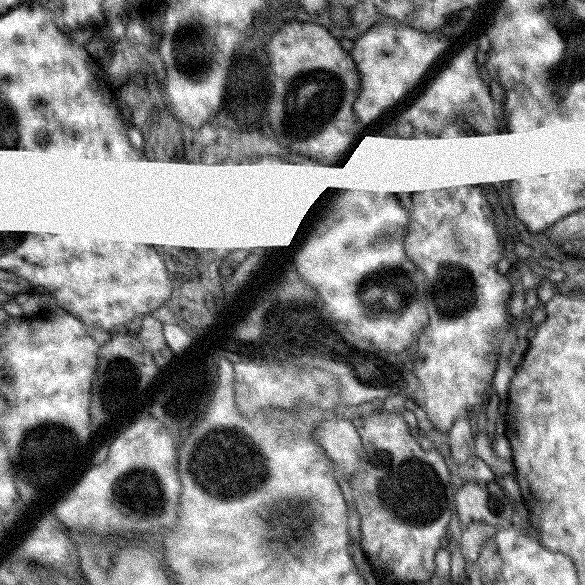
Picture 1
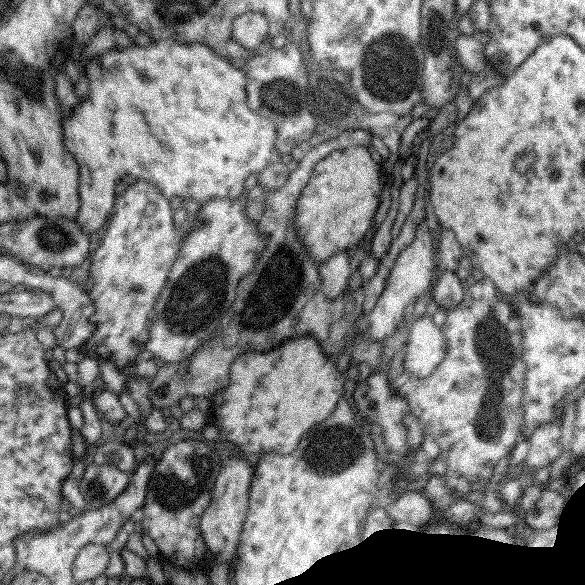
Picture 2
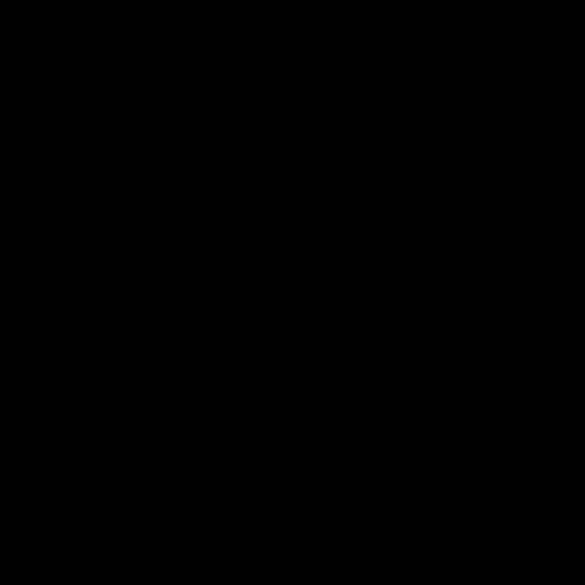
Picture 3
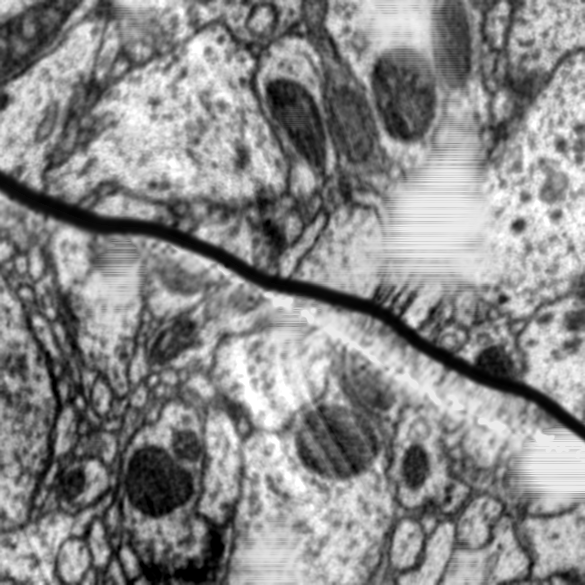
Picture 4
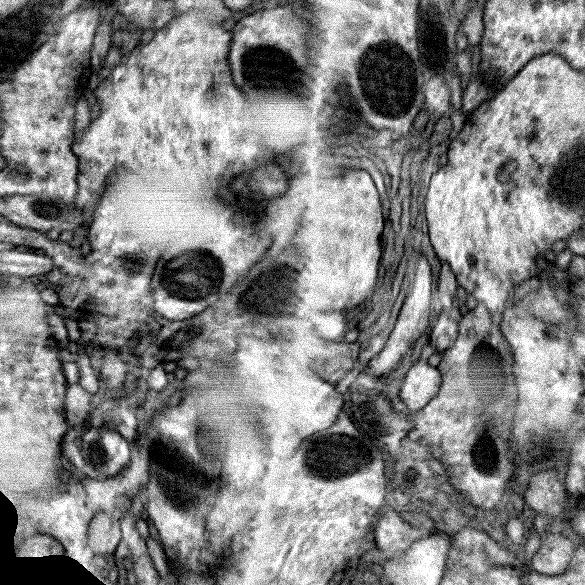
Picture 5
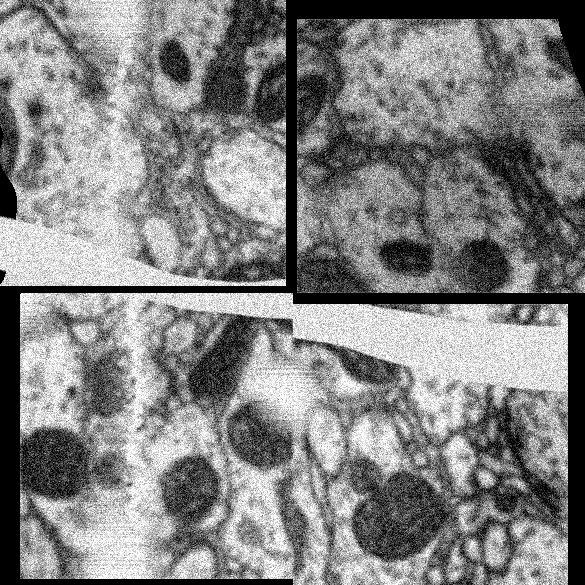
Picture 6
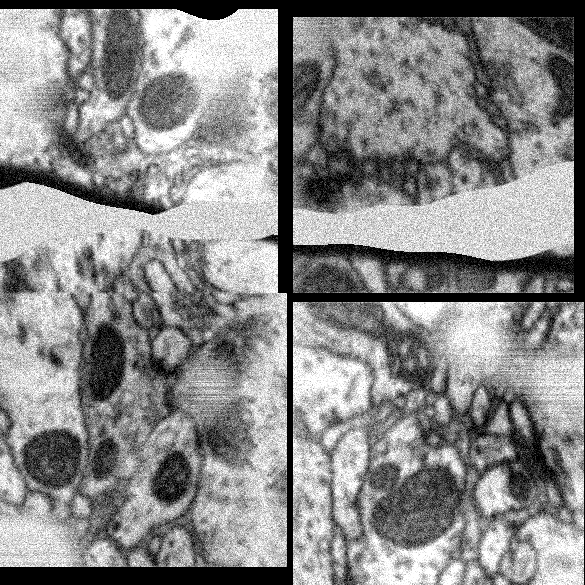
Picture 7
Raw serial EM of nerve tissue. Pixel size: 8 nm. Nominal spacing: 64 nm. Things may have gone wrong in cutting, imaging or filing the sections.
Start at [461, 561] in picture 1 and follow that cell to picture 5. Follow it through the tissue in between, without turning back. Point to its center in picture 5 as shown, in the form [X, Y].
[146, 575]

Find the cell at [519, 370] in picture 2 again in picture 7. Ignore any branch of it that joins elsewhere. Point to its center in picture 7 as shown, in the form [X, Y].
[127, 406]

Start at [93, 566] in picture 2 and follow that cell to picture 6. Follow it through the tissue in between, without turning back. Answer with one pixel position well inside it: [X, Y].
[497, 545]

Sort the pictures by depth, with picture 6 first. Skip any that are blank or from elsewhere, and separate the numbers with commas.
6, 1, 7, 4, 5, 2

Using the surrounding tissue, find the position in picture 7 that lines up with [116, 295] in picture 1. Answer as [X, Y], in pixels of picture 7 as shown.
[85, 243]

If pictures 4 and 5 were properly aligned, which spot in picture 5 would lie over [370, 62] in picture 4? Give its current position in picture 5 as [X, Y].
[355, 54]

